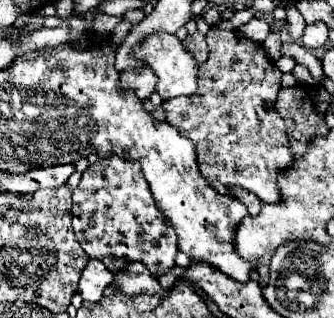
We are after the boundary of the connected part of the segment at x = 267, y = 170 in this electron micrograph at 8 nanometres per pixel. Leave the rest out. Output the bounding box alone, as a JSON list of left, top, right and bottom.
[164,29,296,205]

